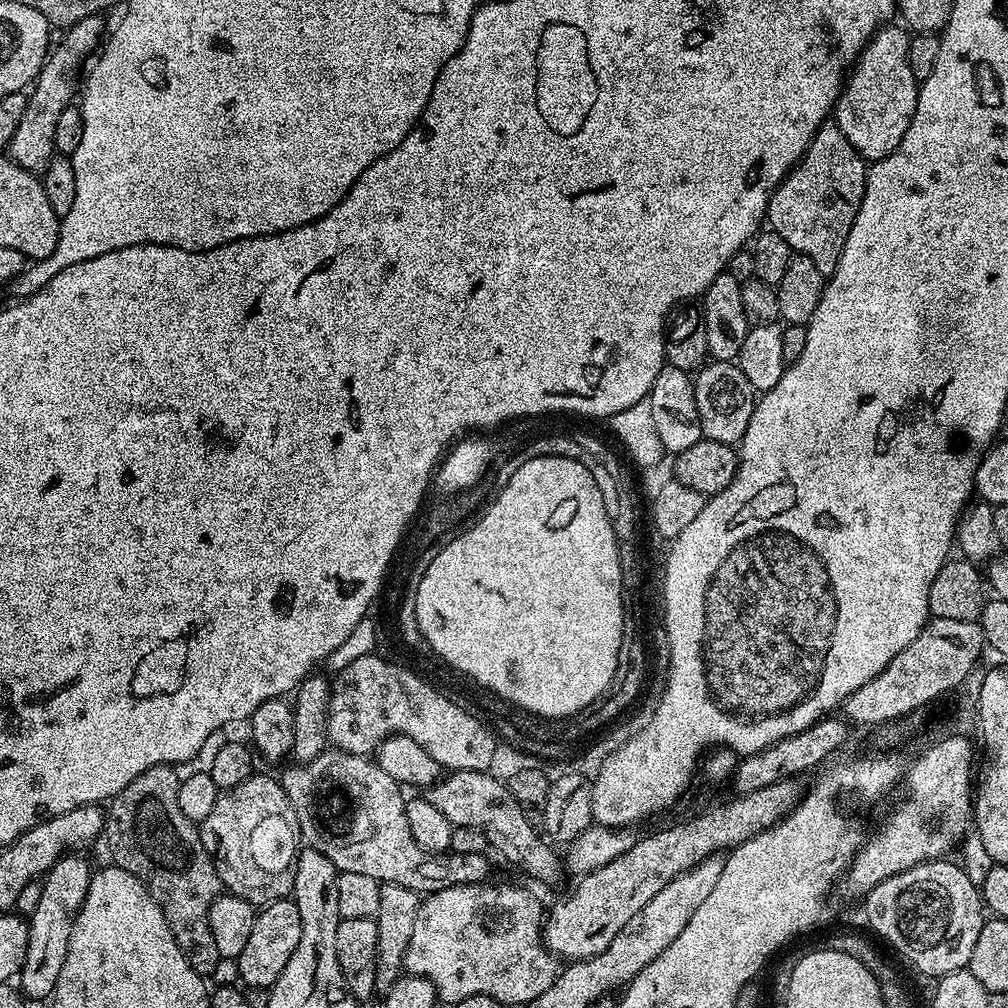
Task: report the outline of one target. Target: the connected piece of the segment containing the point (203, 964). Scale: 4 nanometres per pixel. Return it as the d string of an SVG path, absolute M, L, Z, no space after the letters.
M159 764L150 766L150 770L142 770L142 774L138 774L138 778L134 778L126 790L112 797L107 805L102 836L108 839L111 863L134 874L134 878L138 878L146 890L150 890L154 902L158 902L162 910L162 918L166 918L166 926L170 926L170 934L174 934L174 942L178 942L178 950L186 954L186 962L190 962L199 976L208 978L222 964L218 946L214 946L214 934L210 934L210 906L222 895L222 885L218 870L204 848L199 827L190 818L186 818L182 810L178 810L180 781L175 767L170 764Z

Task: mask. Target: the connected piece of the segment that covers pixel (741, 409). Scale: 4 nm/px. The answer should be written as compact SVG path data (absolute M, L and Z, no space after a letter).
M712 360L705 363L694 376L694 398L698 406L701 437L705 440L713 440L723 444L739 445L740 439L746 434L746 426L750 426L750 418L754 414L758 399L756 389L750 386L746 374L742 374L739 363L726 360Z

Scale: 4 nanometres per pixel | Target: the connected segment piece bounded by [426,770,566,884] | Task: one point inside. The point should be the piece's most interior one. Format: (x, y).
(467, 798)

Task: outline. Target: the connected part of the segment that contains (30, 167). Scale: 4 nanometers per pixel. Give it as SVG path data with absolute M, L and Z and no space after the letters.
M97 14L82 18L76 24L71 24L61 35L64 37L61 38L60 45L57 48L55 45L51 49L42 70L36 76L34 87L27 93L28 101L26 102L26 111L22 113L22 122L18 122L18 130L14 130L14 138L10 138L6 149L7 155L12 157L14 163L22 166L26 171L43 174L53 156L57 155L54 129L58 126L58 118L62 115L62 110L66 110L73 103L72 95L75 92L77 95L76 71L79 70L80 63L88 55L91 57L105 39L104 18L103 15Z

